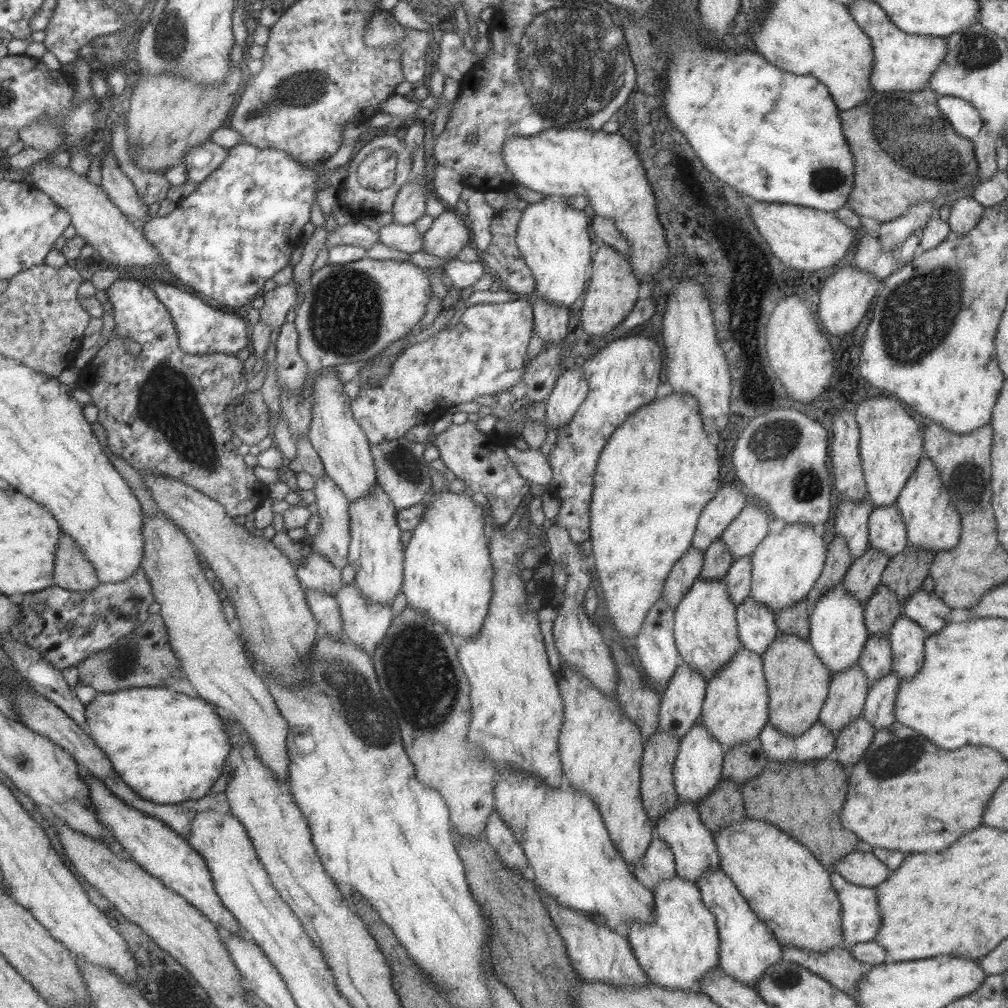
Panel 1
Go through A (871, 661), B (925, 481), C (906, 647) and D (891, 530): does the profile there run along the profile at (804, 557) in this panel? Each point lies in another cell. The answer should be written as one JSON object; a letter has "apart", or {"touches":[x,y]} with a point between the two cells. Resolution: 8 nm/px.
{"A":"apart","B":"apart","C":"apart","D":"apart"}

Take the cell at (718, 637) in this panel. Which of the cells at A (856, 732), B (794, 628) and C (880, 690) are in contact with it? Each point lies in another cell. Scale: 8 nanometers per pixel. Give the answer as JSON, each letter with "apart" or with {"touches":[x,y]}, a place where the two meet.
{"A":"apart","B":"apart","C":"apart"}

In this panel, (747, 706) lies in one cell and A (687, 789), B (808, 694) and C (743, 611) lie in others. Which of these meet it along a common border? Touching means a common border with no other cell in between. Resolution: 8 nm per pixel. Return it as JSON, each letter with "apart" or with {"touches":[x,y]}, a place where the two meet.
{"A":{"touches":[711,735]},"B":{"touches":[766,687]},"C":{"touches":[750,650]}}

